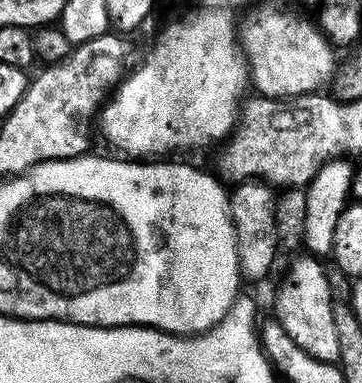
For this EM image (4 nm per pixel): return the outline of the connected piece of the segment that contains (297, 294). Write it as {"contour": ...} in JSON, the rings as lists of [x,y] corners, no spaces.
{"contour":[[[315,256],[299,258],[287,270],[287,279],[275,298],[274,321],[279,322],[285,332],[309,356],[319,361],[338,363],[339,344],[337,342],[337,324],[335,323],[335,299],[329,280],[328,267],[322,266]]]}

